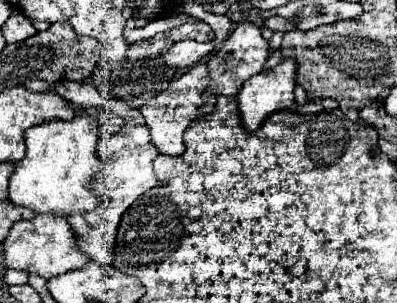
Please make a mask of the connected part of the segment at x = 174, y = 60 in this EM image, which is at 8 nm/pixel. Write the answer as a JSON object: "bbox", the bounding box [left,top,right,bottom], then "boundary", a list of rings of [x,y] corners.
{"bbox":[161,40,215,68],"boundary":[[[183,40],[171,46],[171,50],[167,54],[161,56],[161,60],[171,66],[171,68],[189,68],[199,64],[205,56],[209,56],[209,52],[213,52],[215,46],[211,42],[195,42],[195,40]]]}

